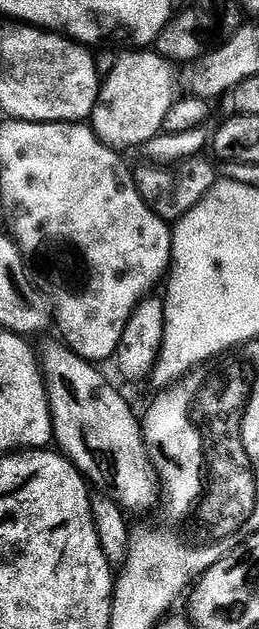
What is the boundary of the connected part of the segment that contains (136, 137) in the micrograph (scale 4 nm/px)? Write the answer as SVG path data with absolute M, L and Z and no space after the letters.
M156 51L125 54L104 80L102 103L91 115L91 128L104 143L116 149L141 147L162 134L165 119L179 98L179 75L176 64Z

